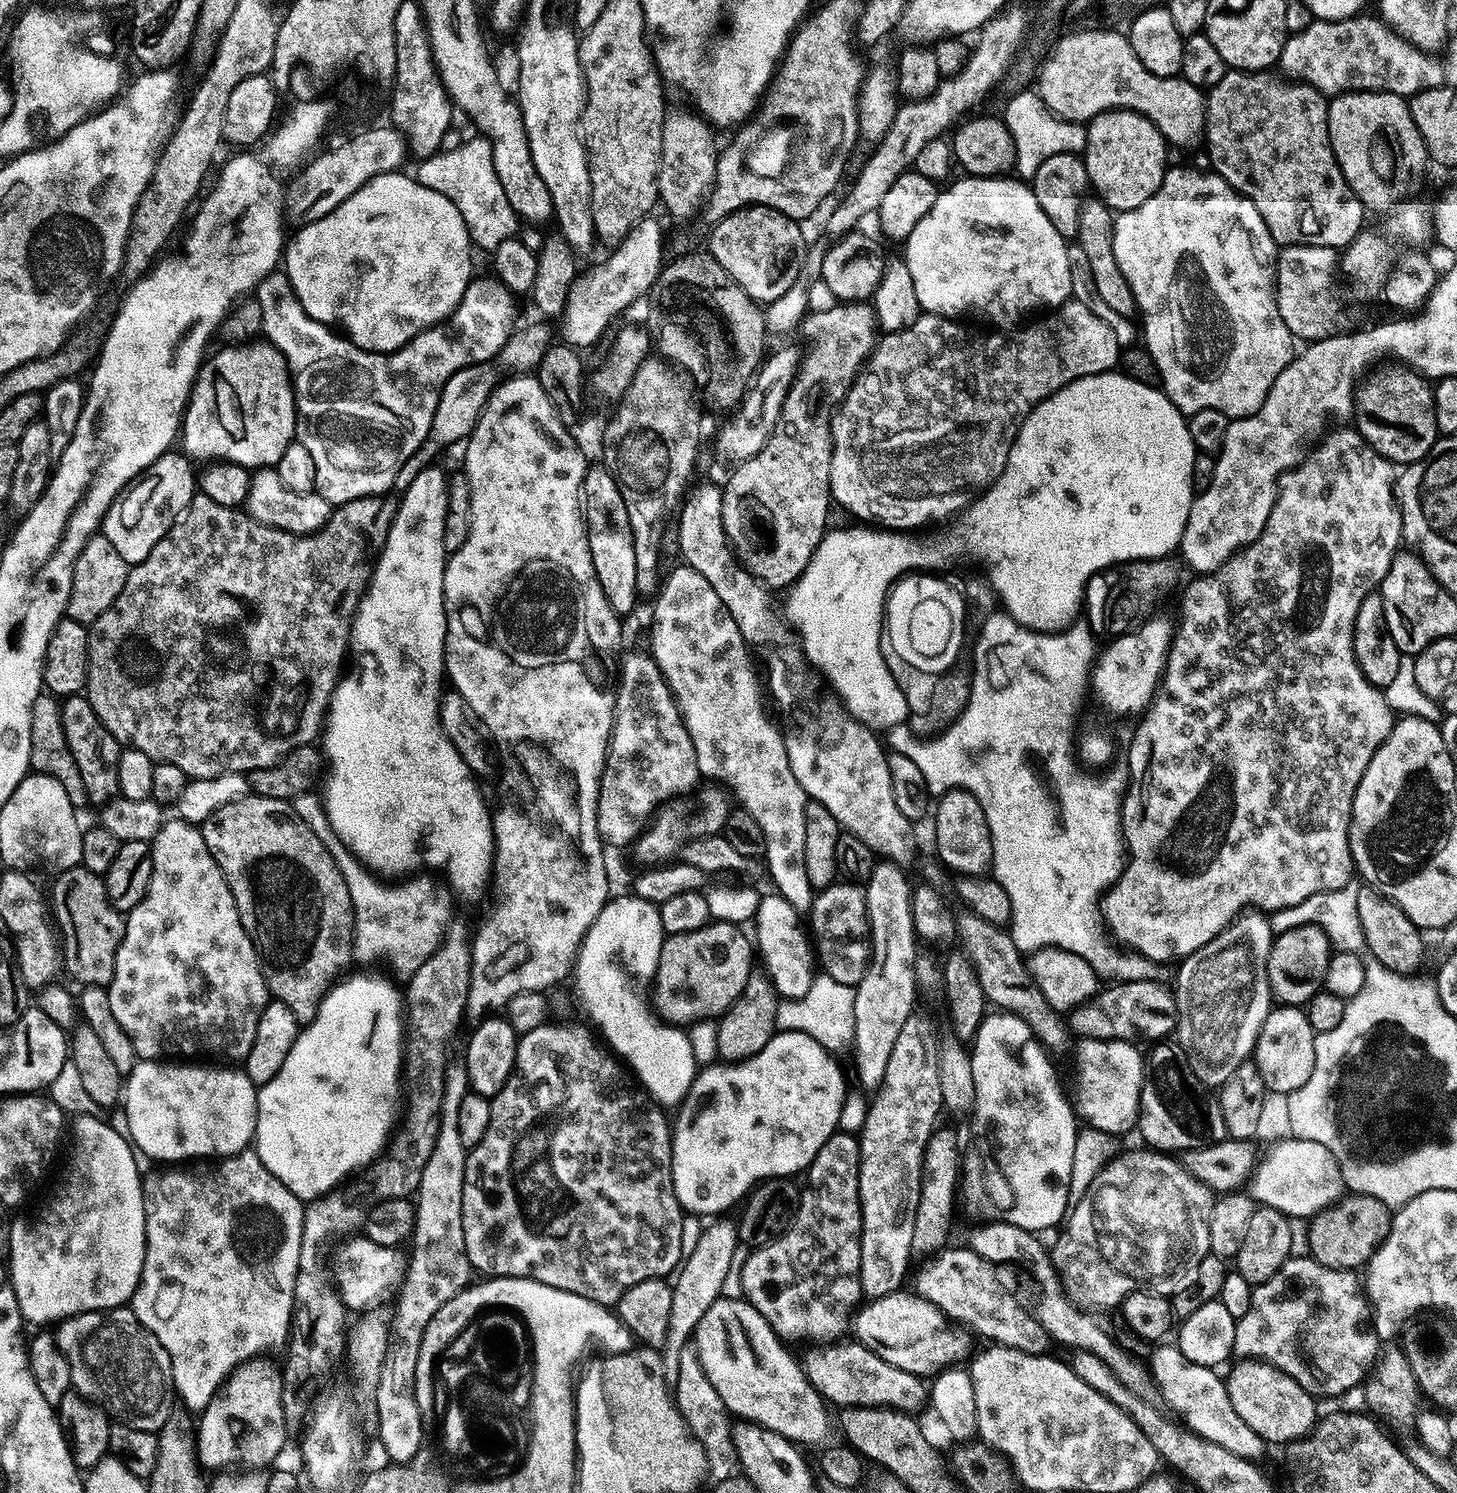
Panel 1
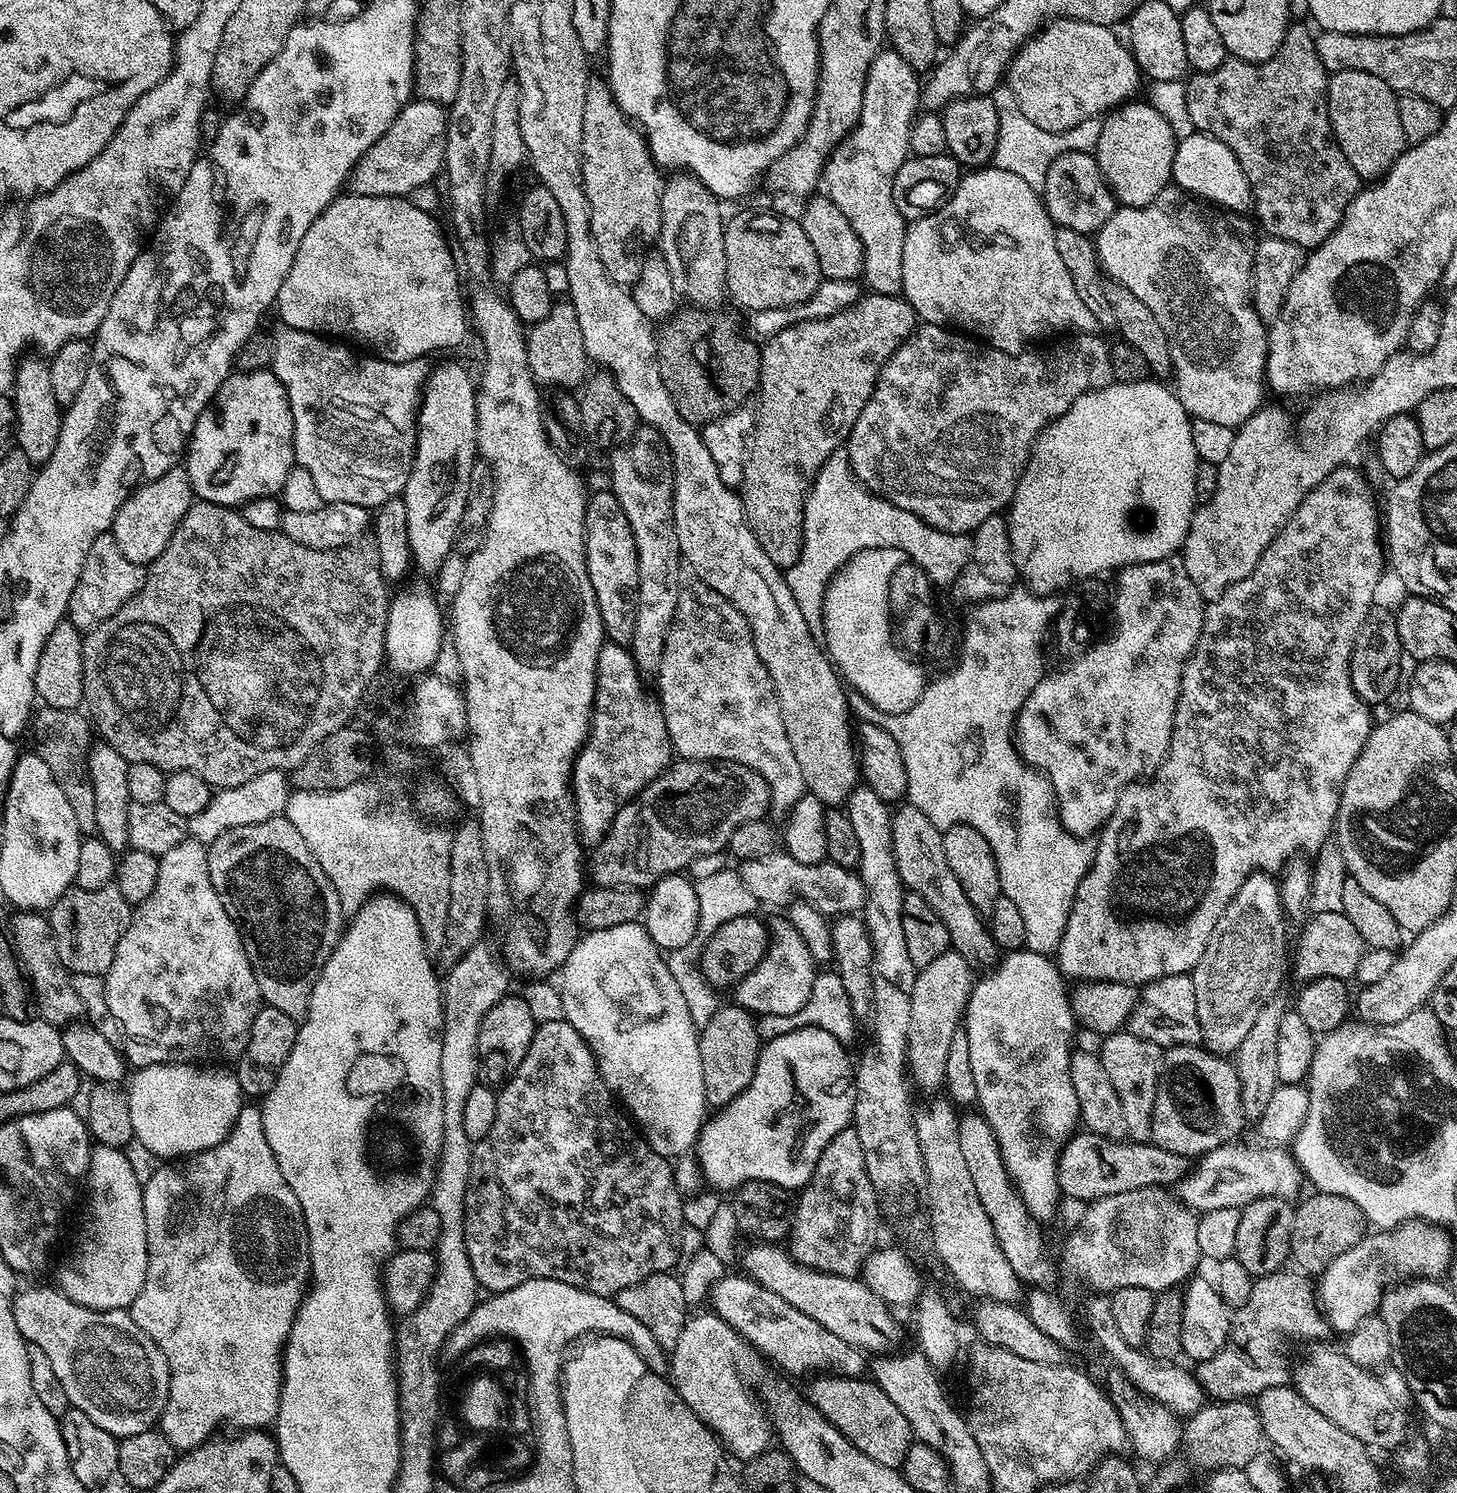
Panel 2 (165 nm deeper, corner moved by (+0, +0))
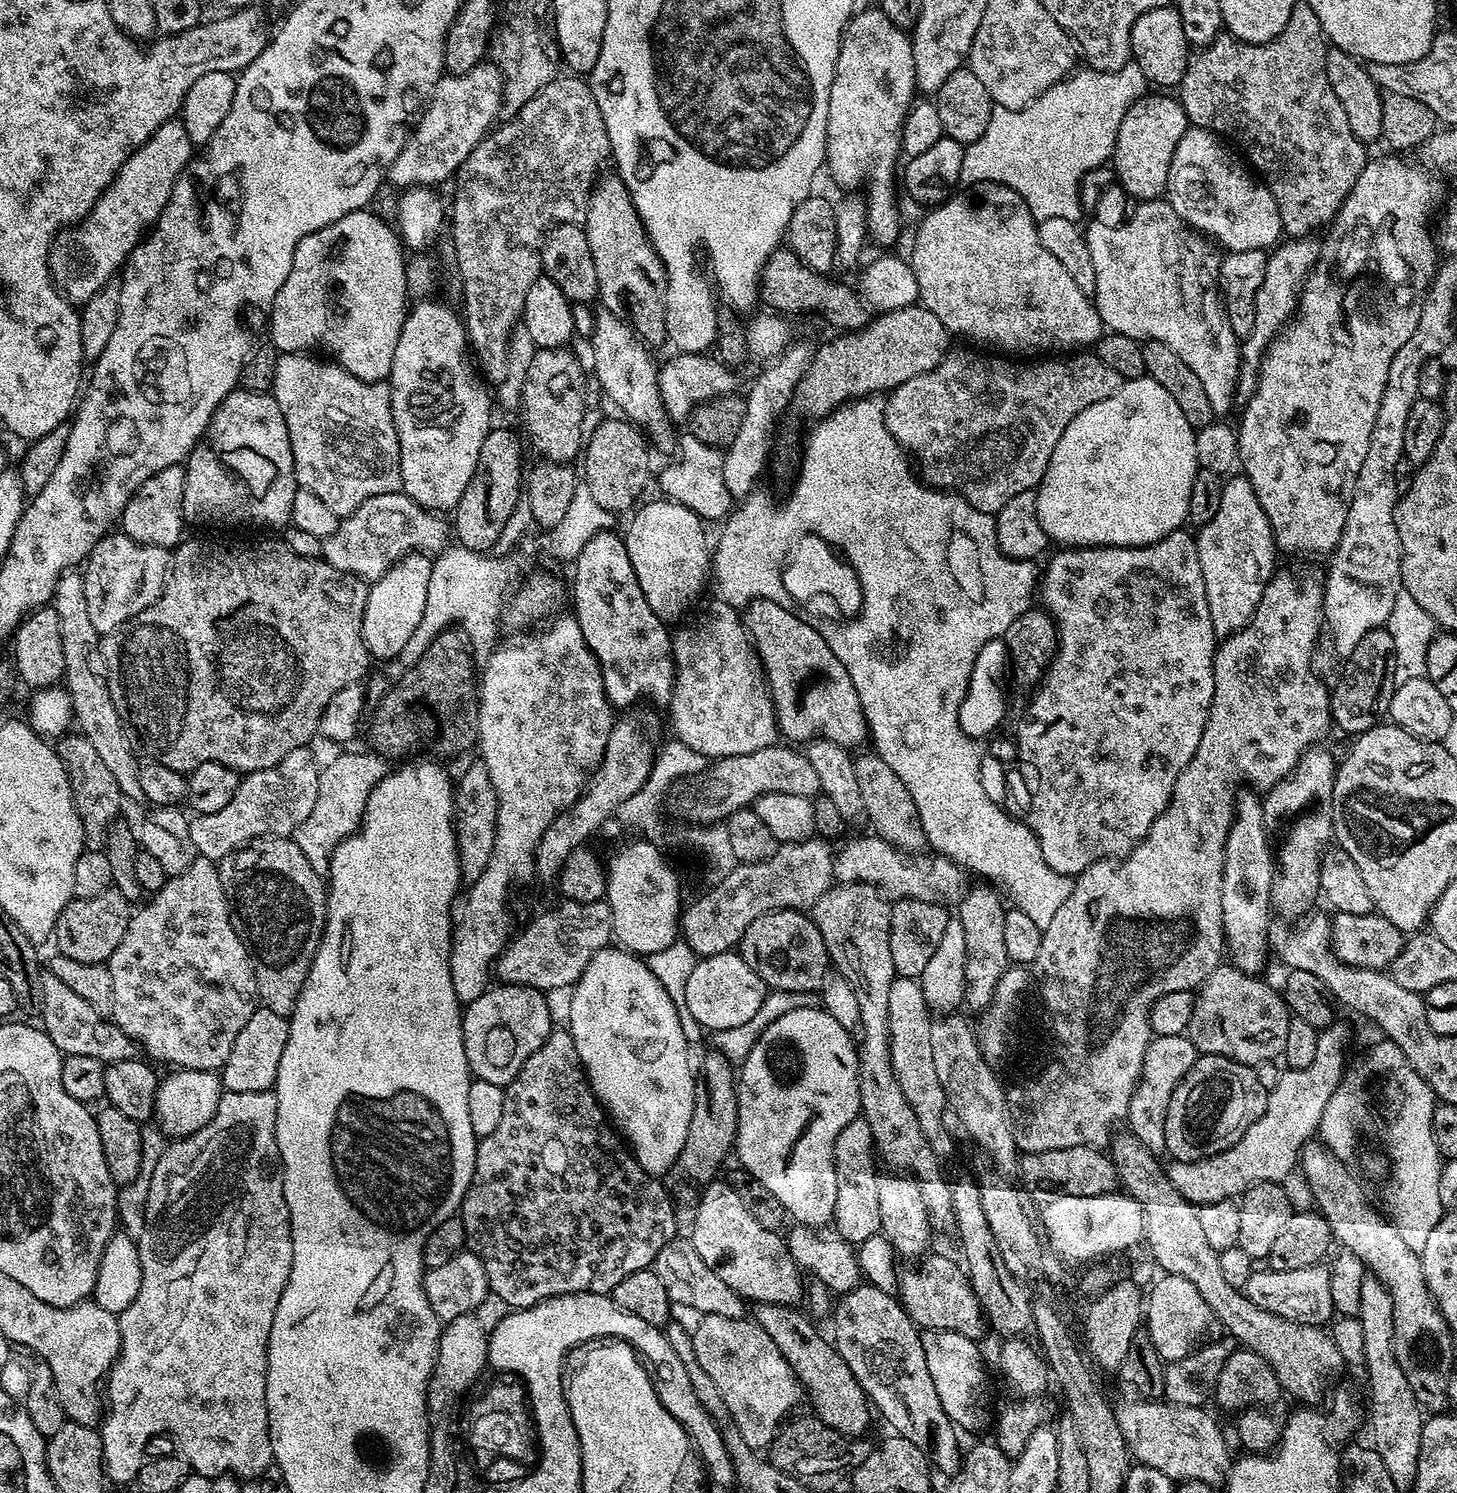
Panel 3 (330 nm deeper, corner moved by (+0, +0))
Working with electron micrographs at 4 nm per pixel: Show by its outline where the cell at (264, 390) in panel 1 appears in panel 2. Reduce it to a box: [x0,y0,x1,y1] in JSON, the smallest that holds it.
[186,370,296,508]

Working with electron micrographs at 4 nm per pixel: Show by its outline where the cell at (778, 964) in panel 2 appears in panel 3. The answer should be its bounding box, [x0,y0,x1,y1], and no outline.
[686,951,769,1032]

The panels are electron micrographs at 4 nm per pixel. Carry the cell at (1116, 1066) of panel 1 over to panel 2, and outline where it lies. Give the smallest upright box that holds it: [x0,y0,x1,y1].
[1098,1030,1162,1144]

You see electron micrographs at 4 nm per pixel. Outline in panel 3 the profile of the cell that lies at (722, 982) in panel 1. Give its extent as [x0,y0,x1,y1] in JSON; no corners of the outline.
[738,909,830,993]

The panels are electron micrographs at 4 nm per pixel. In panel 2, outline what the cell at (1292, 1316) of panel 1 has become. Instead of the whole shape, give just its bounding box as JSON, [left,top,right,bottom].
[1194,1270,1330,1401]

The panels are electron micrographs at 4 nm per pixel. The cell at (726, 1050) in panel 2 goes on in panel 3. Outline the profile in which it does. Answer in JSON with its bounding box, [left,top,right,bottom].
[671,1050,738,1186]

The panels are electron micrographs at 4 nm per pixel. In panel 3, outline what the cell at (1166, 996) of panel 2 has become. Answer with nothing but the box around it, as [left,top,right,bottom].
[1186,962,1290,1066]

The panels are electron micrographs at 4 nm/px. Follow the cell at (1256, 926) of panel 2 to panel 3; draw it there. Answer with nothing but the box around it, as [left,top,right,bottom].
[1222,791,1276,976]

